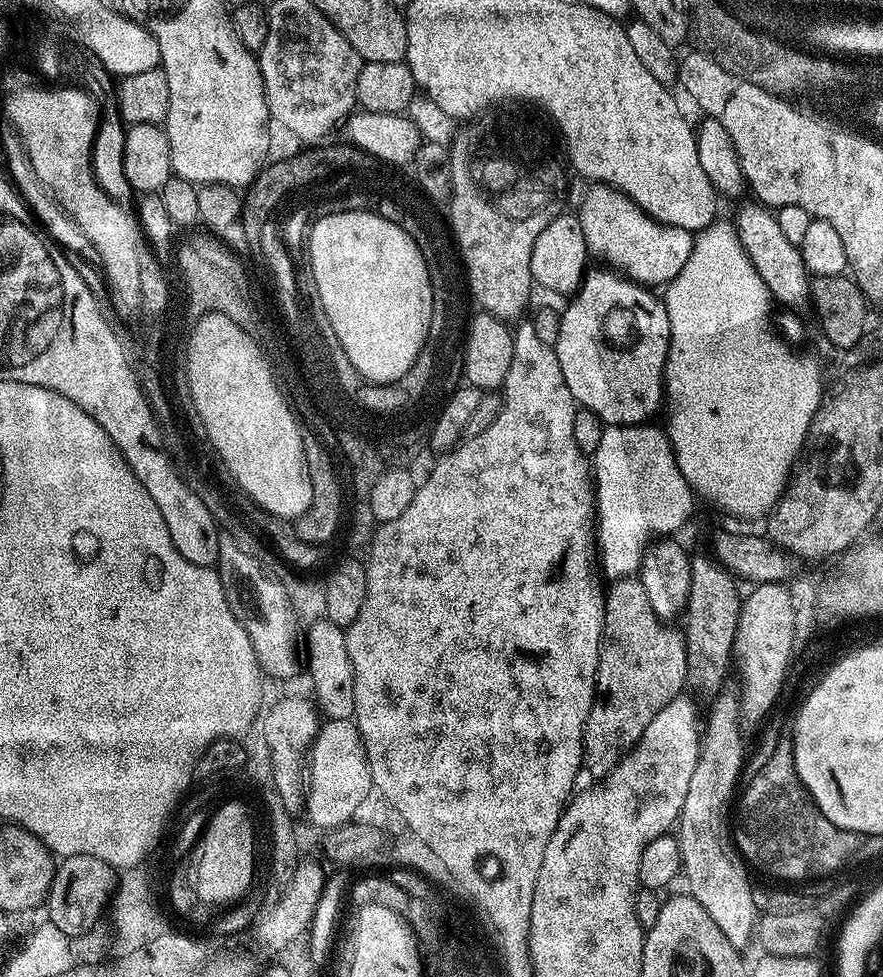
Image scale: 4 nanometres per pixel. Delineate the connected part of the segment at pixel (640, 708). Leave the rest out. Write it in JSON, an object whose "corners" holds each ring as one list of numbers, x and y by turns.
{"corners":[[635,575,621,576,613,579,607,585,604,598,604,641,600,643,600,661,598,662,598,670,596,671,596,699,592,701,592,709,584,723,583,767,586,769,586,772,592,775,592,778,603,778,607,776,612,771,613,766,640,741,641,734,646,730,646,726,650,726,650,722,656,717,658,710,662,710,662,706,666,706,672,700,677,699,685,691,685,684,687,682,687,646,685,644,685,633,679,627,676,629,672,624,675,623,665,622,656,613,654,606,650,606,650,598,646,598,646,586,642,586,642,582]]}

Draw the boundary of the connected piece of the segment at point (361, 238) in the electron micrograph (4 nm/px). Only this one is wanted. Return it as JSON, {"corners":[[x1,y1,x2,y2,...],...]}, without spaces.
{"corners":[[376,212,332,213,312,224,308,254,322,306,347,357,364,364,364,372,380,372,380,380,387,384,402,379,414,366,421,349,420,335,431,284,422,250,418,250,414,238]]}

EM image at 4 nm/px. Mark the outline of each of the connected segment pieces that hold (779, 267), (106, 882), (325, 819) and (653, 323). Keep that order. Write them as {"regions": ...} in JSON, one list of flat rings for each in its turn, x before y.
{"regions":[[[751,203,734,217,734,223,752,265,758,270,762,282,766,282,772,291,773,301,777,305,785,304,784,308,788,310,807,309,812,299,813,277,806,270,806,262,802,262,799,247,782,234,775,215,767,207]],[[90,854,65,856,57,863,56,873,48,891,46,909,47,923,58,926,62,934,73,938,84,938,88,931,105,915,104,907,113,899,118,888,117,869,111,868,102,858]],[[325,719,316,729,313,759,312,816,321,824,352,820,354,810,365,800,372,784,370,766,355,719]],[[611,270,604,272,591,272,585,275,584,283,578,291,567,301,568,309,564,308,561,318,561,329,558,340,554,345,558,354,558,366,562,366,562,378,566,378,566,386,570,386,570,394,576,399,577,405,581,408,588,408,598,418,604,421,605,425,610,424,642,424,651,421,652,415,659,408,662,408,664,395,664,363,668,357,670,346,670,318,664,309,663,299,659,295,651,296,647,287,641,286]]]}

